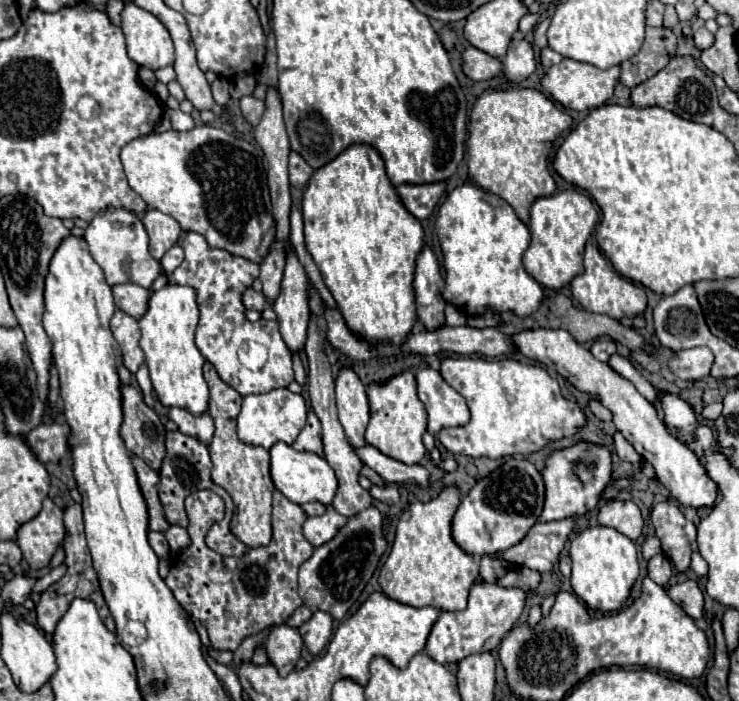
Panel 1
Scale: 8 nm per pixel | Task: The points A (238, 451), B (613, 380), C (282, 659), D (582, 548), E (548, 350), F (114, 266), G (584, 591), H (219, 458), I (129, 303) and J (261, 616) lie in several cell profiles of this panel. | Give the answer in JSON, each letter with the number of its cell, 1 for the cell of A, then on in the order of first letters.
{"A":1,"B":2,"C":3,"D":4,"E":2,"F":5,"G":4,"H":1,"I":6,"J":7}

